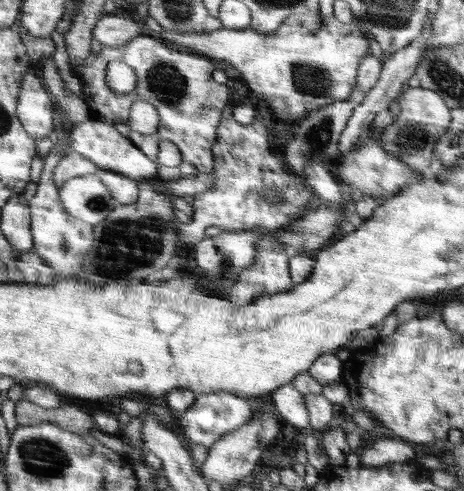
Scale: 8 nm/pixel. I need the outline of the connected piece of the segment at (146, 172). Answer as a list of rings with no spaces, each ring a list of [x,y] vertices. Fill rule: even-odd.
[[[89,118],[87,121],[74,124],[69,132],[70,151],[88,158],[99,170],[113,171],[136,182],[157,180],[160,168],[178,167],[180,152],[171,144],[165,142],[159,152],[157,162],[153,162],[143,154],[133,143],[118,132],[114,125],[104,124],[100,120]]]

